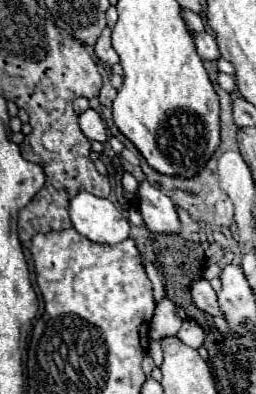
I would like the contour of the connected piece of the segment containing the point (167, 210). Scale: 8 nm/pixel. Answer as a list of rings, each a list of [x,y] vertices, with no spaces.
[[[143,181],[139,185],[139,211],[153,233],[179,233],[181,223],[177,215],[177,205],[159,189]]]

